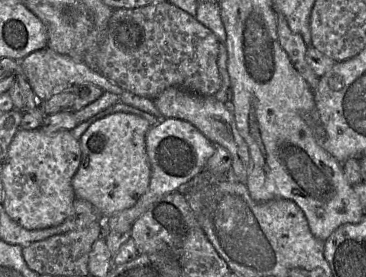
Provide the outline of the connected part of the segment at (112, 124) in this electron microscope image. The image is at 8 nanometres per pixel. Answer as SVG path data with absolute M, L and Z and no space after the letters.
M126 112L93 122L80 139L81 162L72 178L76 198L89 201L103 218L132 207L149 188L151 166L145 139L150 128L146 119Z

